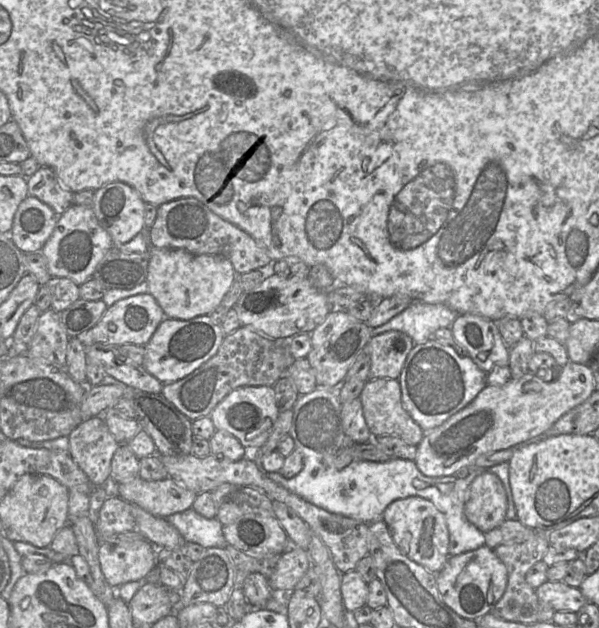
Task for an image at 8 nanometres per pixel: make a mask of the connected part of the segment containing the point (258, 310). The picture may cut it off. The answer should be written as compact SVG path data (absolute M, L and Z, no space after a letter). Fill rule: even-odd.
M277 274L266 277L249 291L243 291L232 308L242 327L251 328L268 339L311 333L331 312L327 294L314 288L308 278L285 278Z

